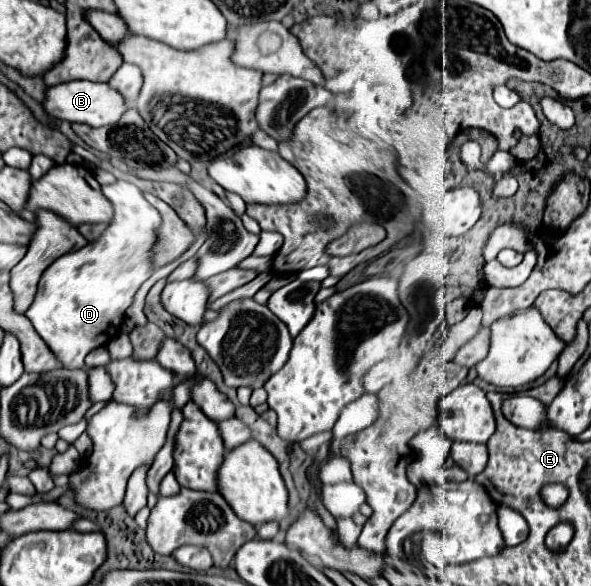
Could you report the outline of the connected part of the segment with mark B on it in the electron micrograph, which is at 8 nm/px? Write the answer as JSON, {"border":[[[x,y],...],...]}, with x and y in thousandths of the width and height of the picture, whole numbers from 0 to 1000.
{"border":[[[117,138],[93,148],[80,148],[73,186],[83,200],[117,206],[117,210],[144,210],[154,217],[188,213],[195,210],[205,193],[212,193],[222,179],[205,169],[198,155],[191,155],[181,142],[157,142],[157,138]]]}

